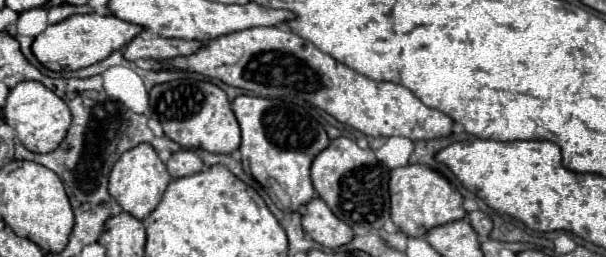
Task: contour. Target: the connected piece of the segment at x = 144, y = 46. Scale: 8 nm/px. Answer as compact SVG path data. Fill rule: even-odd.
M136 36L126 48L124 58L126 60L138 60L138 58L152 58L152 60L174 60L178 56L190 56L204 48L204 42L198 40L176 40L176 38L144 38Z

